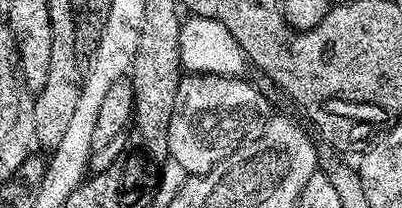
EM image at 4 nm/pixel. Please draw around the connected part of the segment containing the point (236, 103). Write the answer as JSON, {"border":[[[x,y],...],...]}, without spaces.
{"border":[[[185,74],[178,82],[174,112],[167,130],[168,159],[179,162],[189,176],[206,176],[242,144],[255,142],[265,132],[271,116],[265,96],[245,78]]]}

